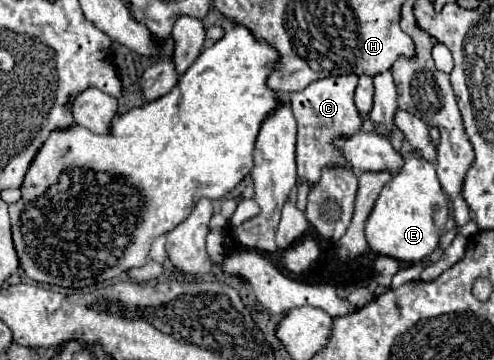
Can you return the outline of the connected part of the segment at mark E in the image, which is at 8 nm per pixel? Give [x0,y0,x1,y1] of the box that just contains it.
[365,155,449,263]

